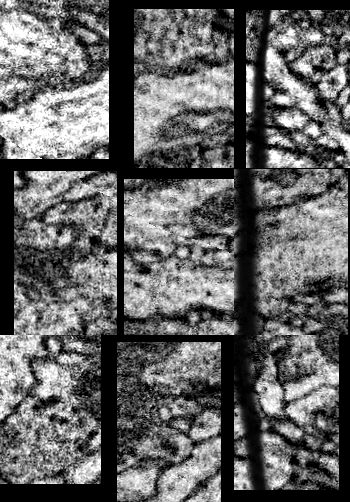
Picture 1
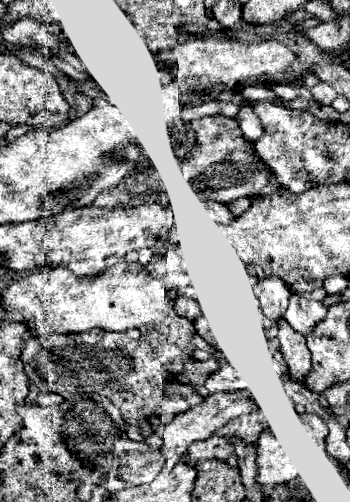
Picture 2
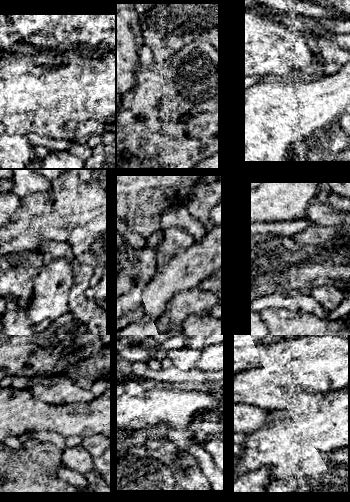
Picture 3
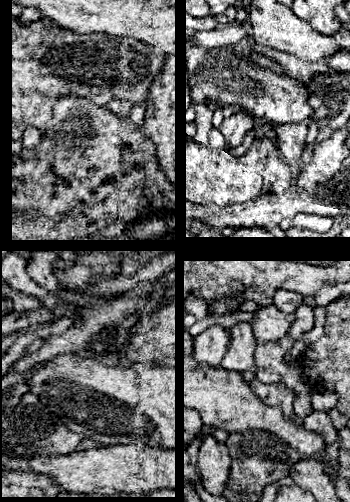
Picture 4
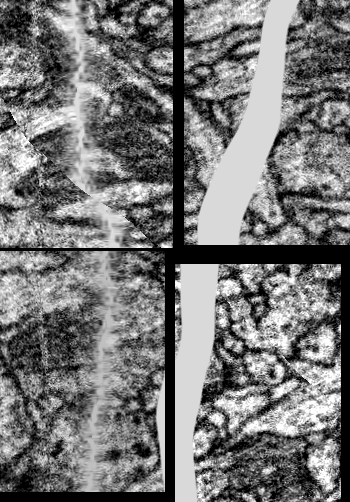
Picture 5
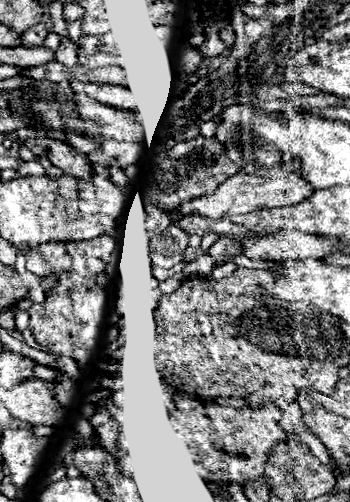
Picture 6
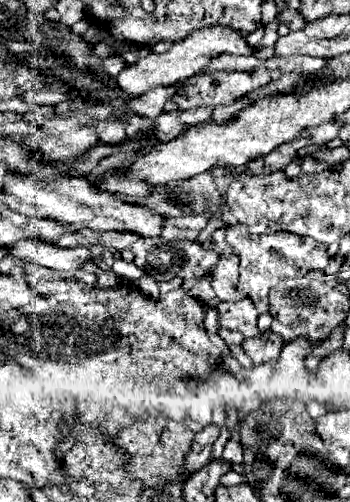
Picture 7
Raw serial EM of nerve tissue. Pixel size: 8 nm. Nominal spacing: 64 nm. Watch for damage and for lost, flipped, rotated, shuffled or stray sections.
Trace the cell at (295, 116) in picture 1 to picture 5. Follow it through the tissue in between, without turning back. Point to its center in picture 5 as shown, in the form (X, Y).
(333, 113)

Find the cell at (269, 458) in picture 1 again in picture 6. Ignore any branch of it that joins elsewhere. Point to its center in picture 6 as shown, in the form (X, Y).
(22, 452)

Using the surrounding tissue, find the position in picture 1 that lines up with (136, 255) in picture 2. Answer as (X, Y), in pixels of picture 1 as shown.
(184, 247)

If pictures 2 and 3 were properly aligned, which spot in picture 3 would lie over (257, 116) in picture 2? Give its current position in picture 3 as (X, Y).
(255, 320)

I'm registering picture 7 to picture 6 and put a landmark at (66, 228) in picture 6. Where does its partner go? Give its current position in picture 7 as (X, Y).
(283, 220)

